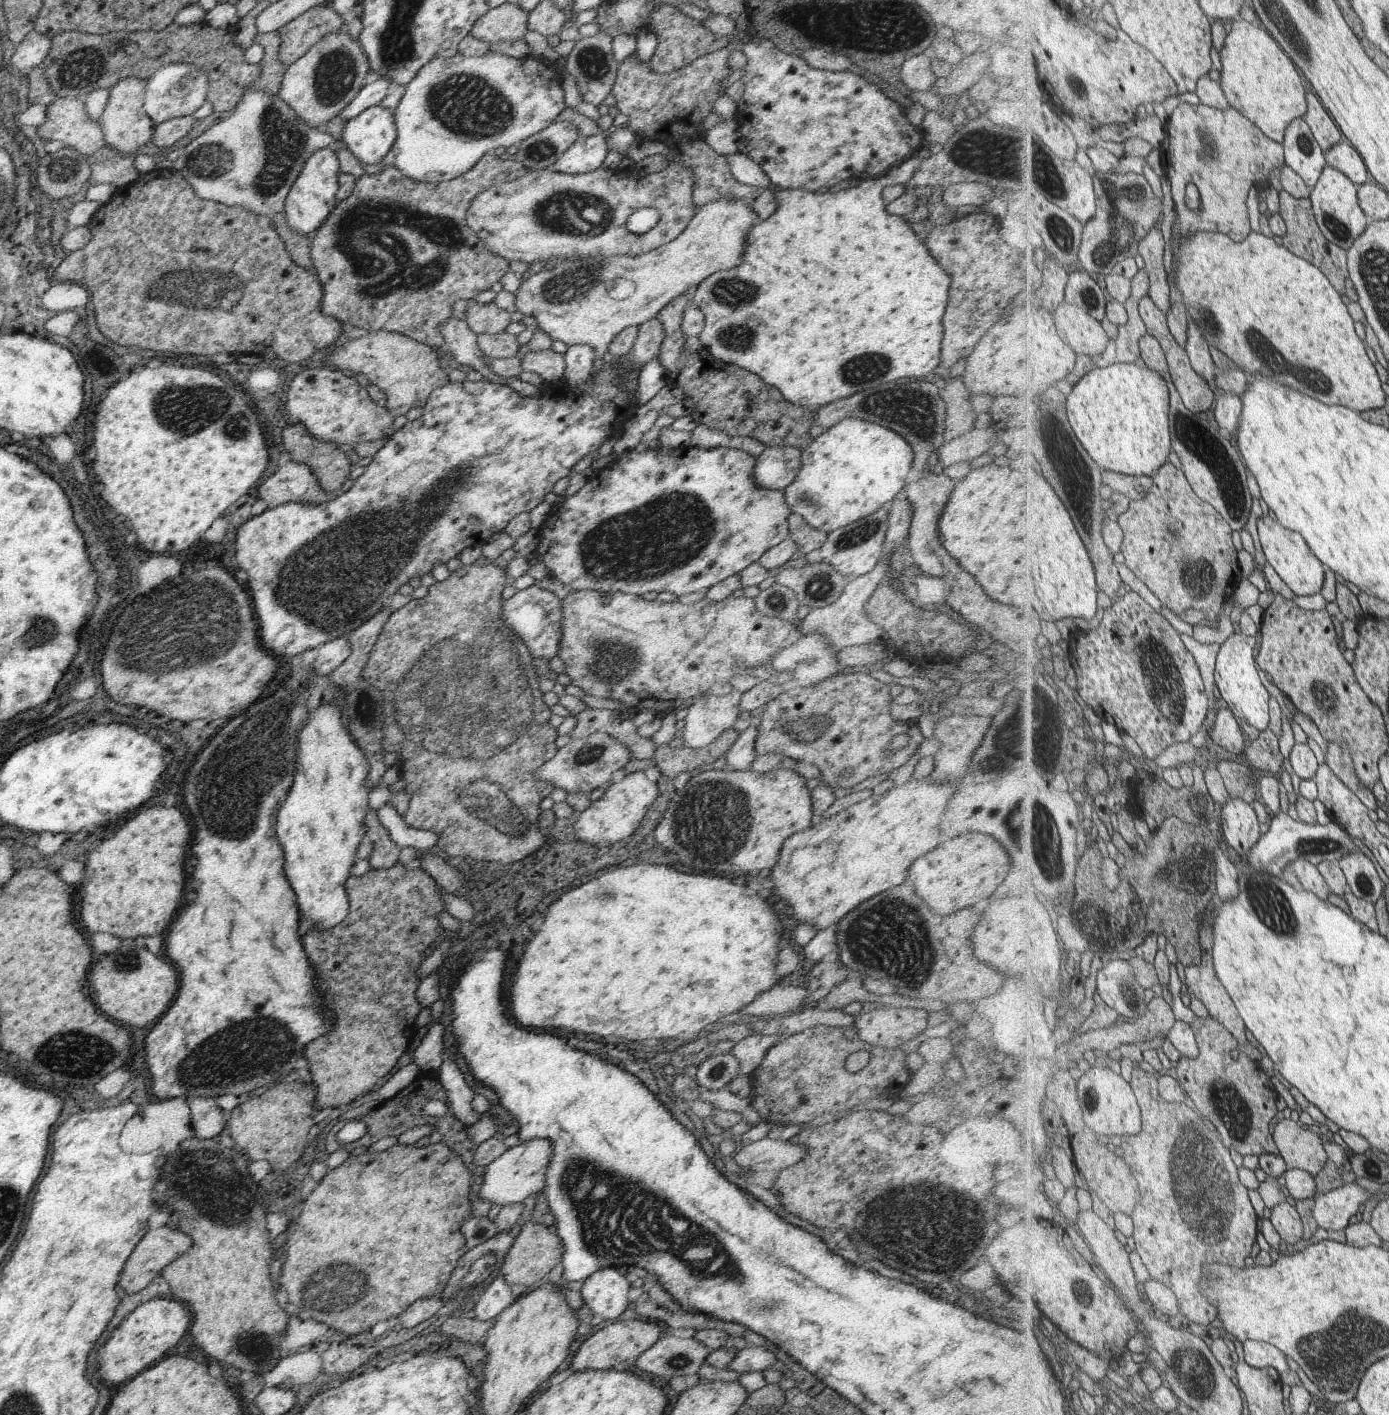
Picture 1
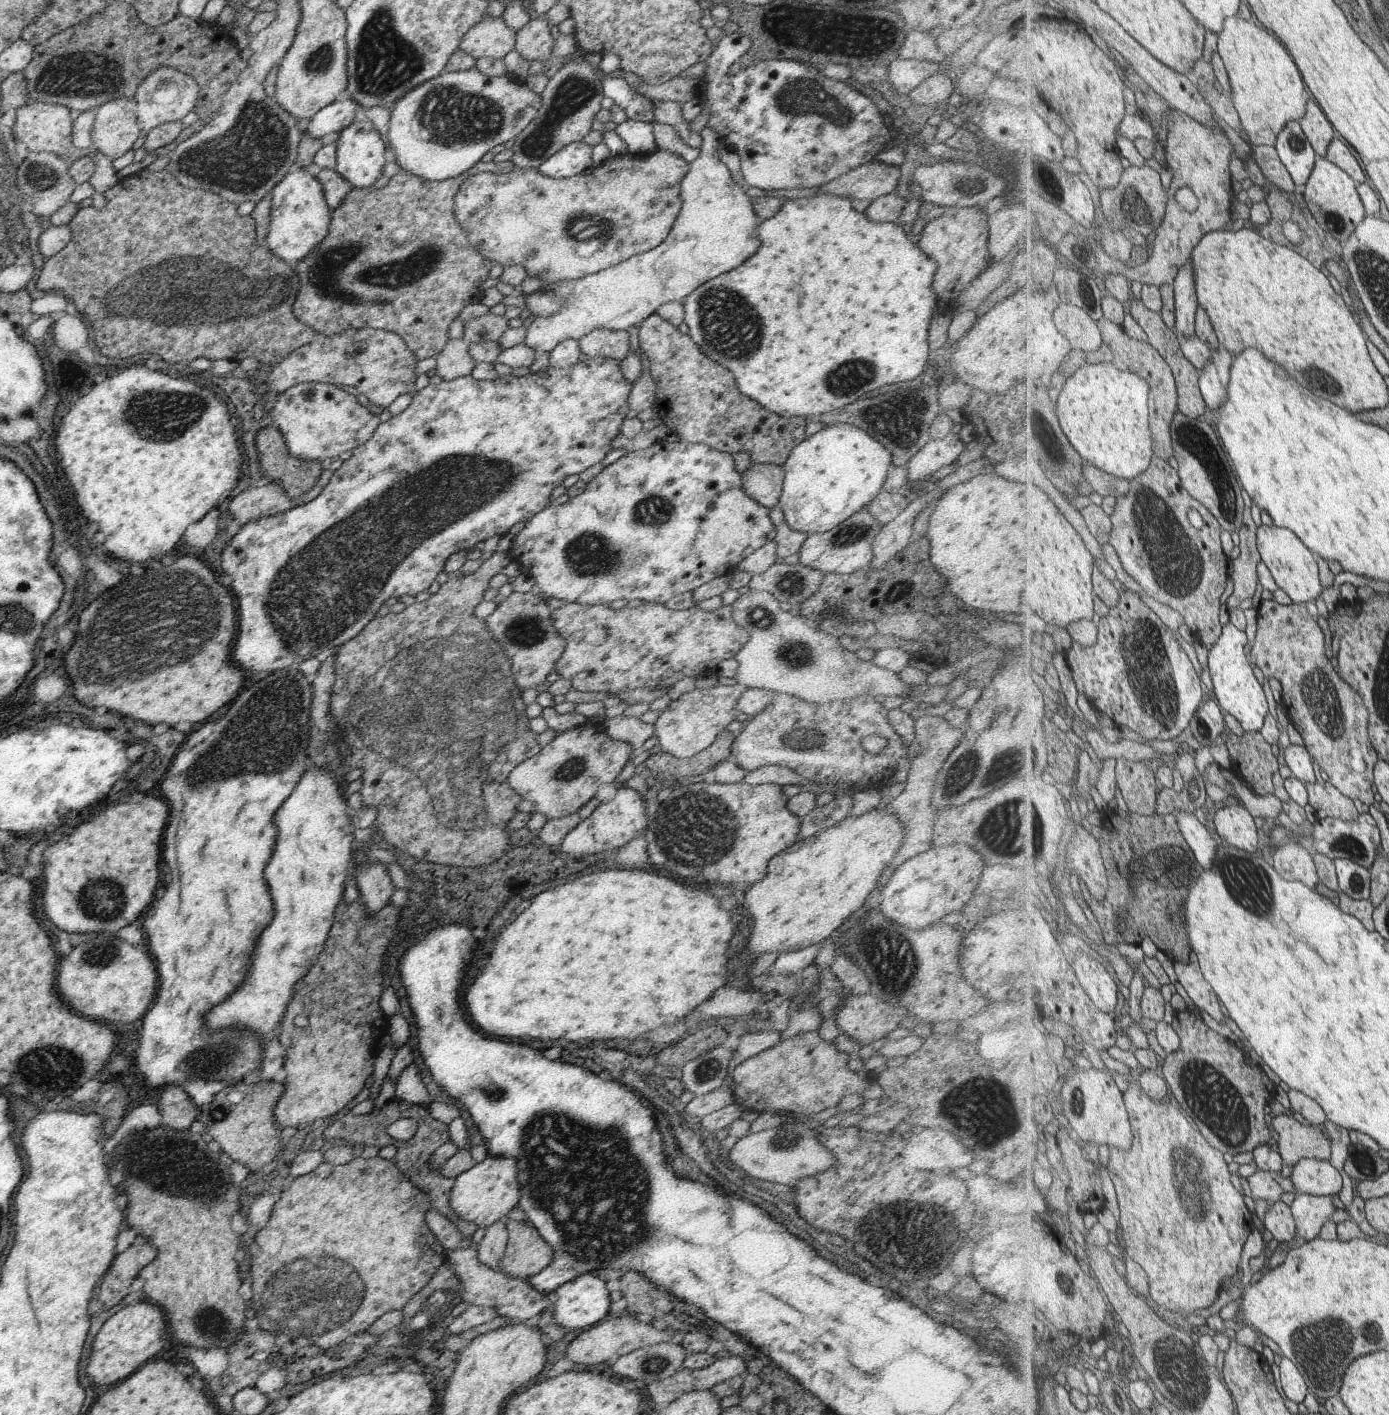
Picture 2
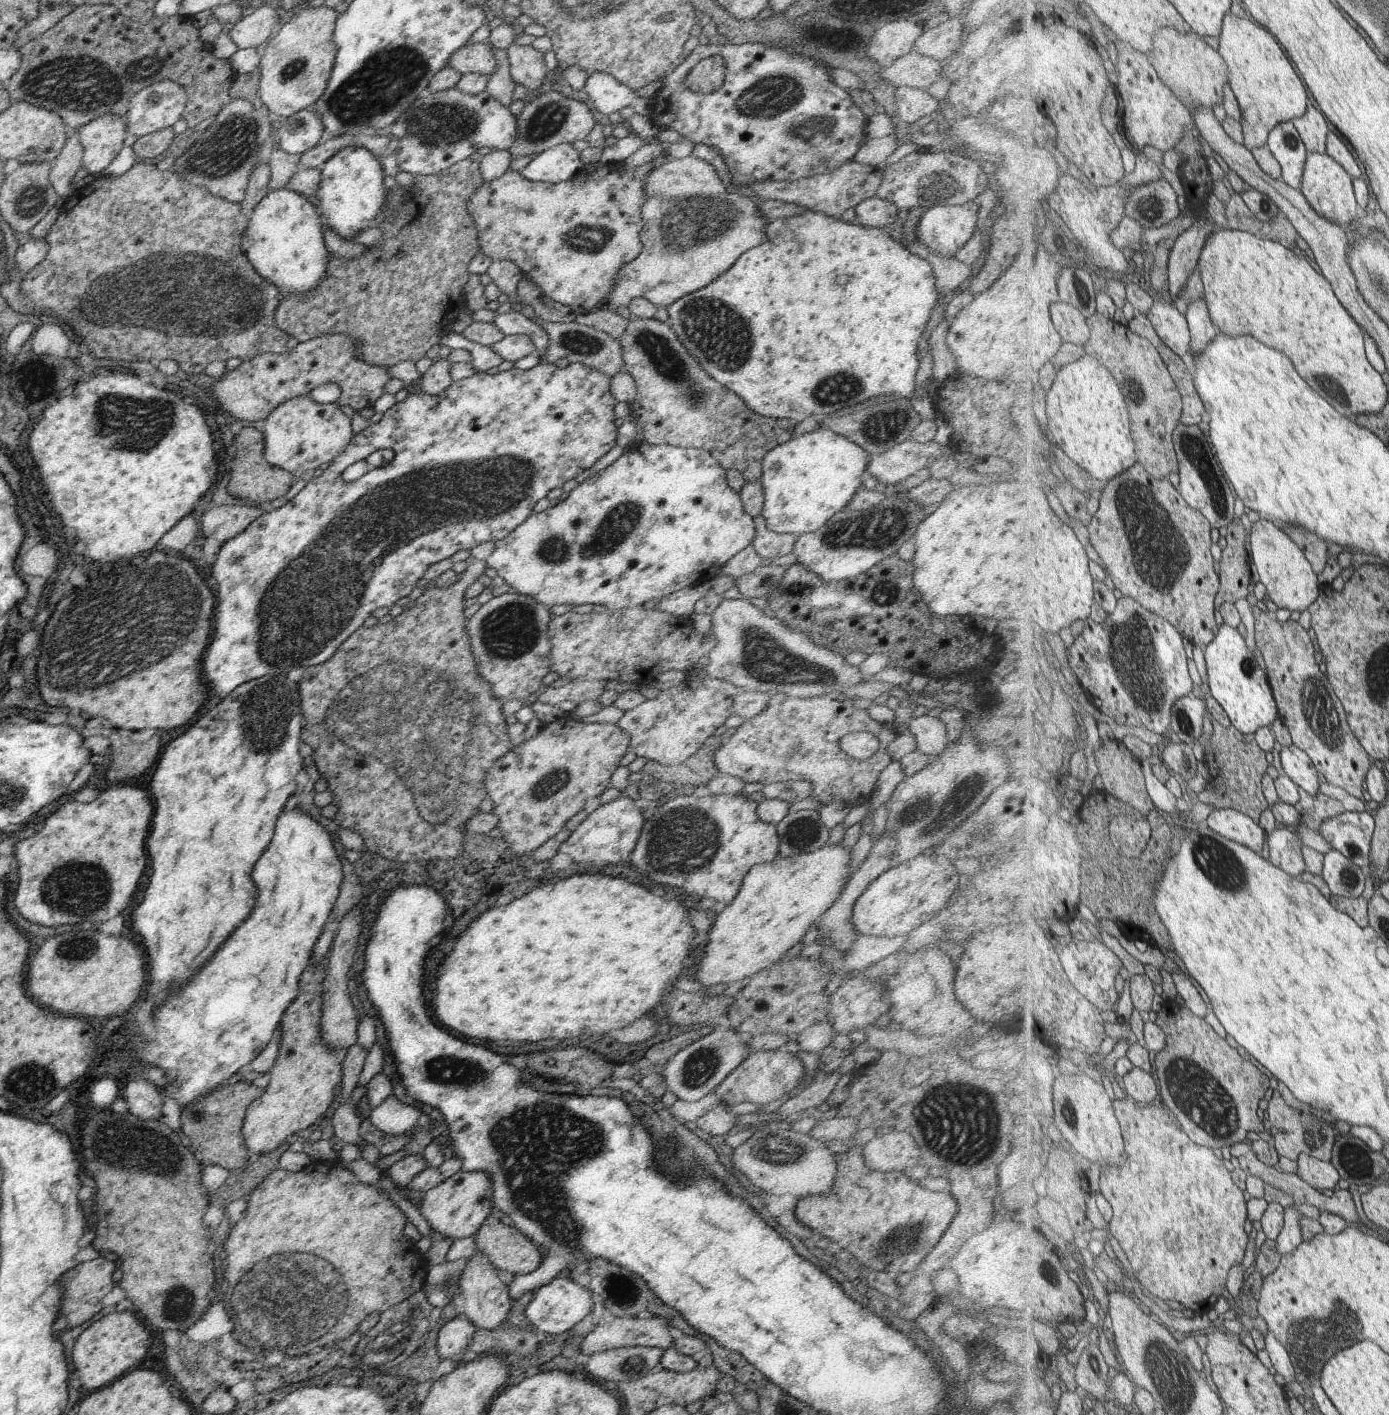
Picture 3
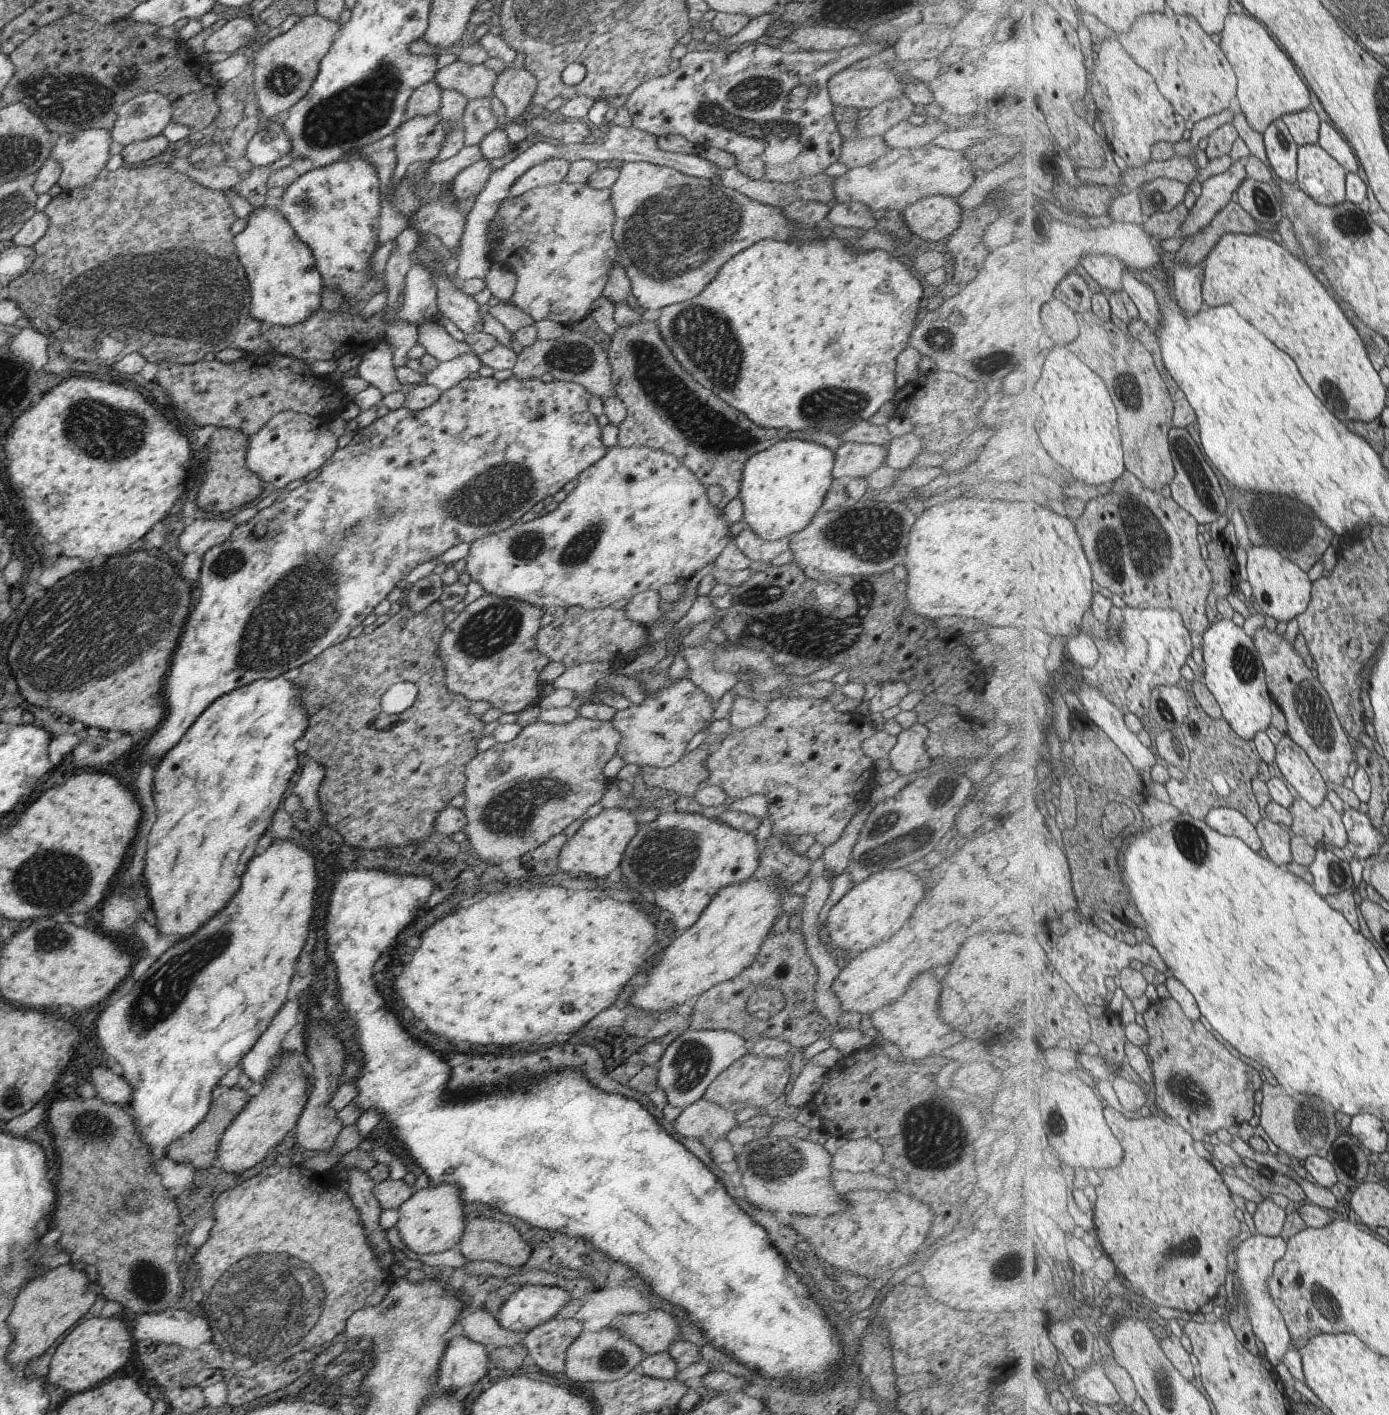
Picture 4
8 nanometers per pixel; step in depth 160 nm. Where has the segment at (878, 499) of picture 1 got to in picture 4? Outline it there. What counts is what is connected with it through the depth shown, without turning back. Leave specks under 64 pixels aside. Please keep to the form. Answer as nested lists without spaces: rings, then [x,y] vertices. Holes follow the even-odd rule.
[[[809,437],[801,439],[778,440],[766,450],[753,454],[743,466],[741,482],[737,498],[744,510],[742,522],[749,527],[759,538],[774,541],[781,537],[788,537],[797,531],[804,529],[821,508],[823,498],[831,486],[834,478],[831,478],[831,468],[835,462],[835,451],[815,444]]]

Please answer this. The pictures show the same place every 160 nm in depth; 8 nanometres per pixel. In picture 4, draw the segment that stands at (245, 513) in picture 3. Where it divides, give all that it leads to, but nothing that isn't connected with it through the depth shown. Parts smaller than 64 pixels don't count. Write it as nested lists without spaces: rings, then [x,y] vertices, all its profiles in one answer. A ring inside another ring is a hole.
[[[227,518],[189,521],[175,540],[175,548],[185,555],[195,553],[201,557],[207,550],[224,542],[235,526]]]

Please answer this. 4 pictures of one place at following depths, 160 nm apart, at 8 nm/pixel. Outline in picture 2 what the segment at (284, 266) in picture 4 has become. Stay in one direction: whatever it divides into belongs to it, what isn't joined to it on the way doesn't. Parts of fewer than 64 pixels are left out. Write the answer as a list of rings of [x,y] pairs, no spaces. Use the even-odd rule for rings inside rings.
[[[297,167],[286,174],[270,191],[269,230],[265,247],[269,252],[295,266],[311,249],[325,238],[330,223],[330,208],[324,199],[322,186],[312,167]]]

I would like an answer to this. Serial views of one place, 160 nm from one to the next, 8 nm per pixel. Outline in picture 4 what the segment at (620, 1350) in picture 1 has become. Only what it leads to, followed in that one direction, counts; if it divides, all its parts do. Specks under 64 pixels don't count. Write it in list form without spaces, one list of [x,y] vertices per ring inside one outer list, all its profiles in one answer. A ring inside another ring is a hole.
[[[650,1309],[639,1315],[617,1316],[607,1325],[613,1331],[623,1332],[646,1355],[667,1351],[678,1333],[678,1322],[663,1310]]]

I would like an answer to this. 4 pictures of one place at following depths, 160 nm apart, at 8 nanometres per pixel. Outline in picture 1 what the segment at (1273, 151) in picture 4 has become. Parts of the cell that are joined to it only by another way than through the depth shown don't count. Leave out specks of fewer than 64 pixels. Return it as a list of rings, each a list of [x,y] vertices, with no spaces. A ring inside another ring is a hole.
[[[1305,118],[1291,122],[1283,144],[1286,150],[1286,165],[1313,189],[1318,185],[1328,162],[1325,151]]]

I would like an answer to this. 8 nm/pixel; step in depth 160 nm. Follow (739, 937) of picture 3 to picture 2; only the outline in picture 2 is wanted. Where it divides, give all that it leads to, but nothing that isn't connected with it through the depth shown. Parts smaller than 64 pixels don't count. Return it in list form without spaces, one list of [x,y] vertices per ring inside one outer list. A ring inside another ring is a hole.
[[[887,806],[874,808],[858,816],[843,818],[813,836],[799,839],[778,852],[766,866],[762,879],[753,883],[745,894],[745,908],[751,915],[753,927],[747,943],[743,945],[751,959],[769,952],[787,952],[807,948],[832,938],[836,930],[849,918],[871,894],[877,878],[897,854],[903,840],[904,826]]]

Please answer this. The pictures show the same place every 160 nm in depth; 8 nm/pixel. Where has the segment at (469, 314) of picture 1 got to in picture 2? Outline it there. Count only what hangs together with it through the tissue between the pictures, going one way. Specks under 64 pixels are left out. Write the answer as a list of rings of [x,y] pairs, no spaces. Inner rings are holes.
[[[486,313],[464,322],[463,339],[470,344],[496,341],[507,329],[503,315]]]

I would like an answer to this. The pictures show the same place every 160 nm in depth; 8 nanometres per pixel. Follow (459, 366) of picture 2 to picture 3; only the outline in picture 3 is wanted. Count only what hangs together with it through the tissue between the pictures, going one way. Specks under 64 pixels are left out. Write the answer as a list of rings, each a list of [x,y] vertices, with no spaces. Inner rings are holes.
[[[433,344],[425,352],[425,357],[432,360],[432,363],[421,375],[419,381],[419,390],[433,396],[439,395],[453,382],[449,374],[450,366],[453,363],[449,362],[445,357],[437,358],[439,349],[439,344]]]

